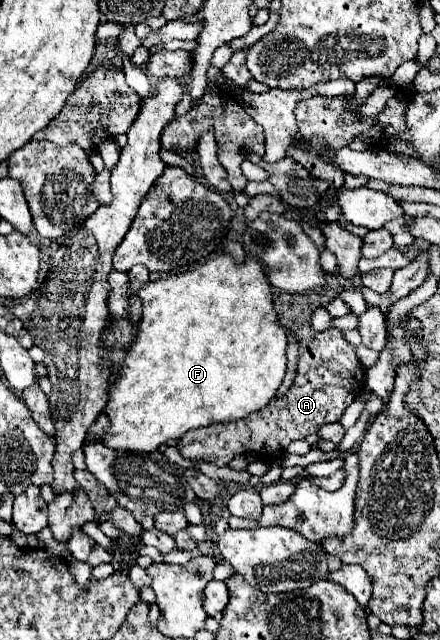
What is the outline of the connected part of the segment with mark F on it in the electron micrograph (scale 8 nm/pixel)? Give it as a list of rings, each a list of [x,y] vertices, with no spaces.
[[[220,253],[216,257],[209,259],[204,264],[182,272],[182,274],[174,274],[168,278],[160,278],[150,282],[146,288],[138,290],[138,296],[144,302],[142,308],[142,322],[138,326],[138,336],[134,340],[134,346],[130,348],[120,378],[116,378],[116,382],[108,388],[108,402],[104,412],[110,418],[110,428],[108,434],[102,436],[102,442],[108,448],[114,450],[130,450],[130,452],[154,452],[158,450],[160,444],[168,442],[168,440],[180,440],[188,430],[194,428],[204,428],[210,424],[218,424],[218,422],[236,422],[240,418],[246,418],[248,414],[264,408],[276,394],[284,374],[286,374],[286,346],[288,346],[288,338],[286,338],[286,330],[280,324],[278,318],[278,310],[274,308],[274,300],[272,300],[272,284],[268,282],[260,262],[254,256],[246,256],[242,264],[234,262],[234,256],[230,254]]]

